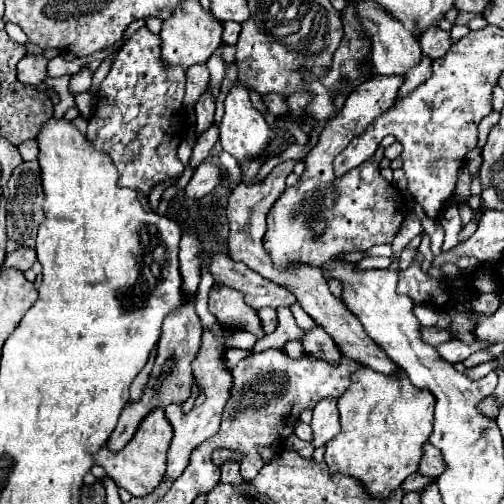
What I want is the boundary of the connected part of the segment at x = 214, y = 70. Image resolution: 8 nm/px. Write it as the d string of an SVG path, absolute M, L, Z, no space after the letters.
M224 43L214 51L214 55L208 59L208 69L210 69L210 81L212 81L212 85L214 85L214 97L218 97L218 93L220 93L220 83L222 83L222 79L224 79L224 71L226 71L226 63L222 61L222 57L220 57L220 51L222 51L222 47L224 47Z

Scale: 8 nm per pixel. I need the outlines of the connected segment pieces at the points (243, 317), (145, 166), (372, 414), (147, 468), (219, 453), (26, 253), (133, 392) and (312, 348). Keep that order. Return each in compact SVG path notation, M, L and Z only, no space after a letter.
M214 283L214 287L210 289L208 305L210 305L210 313L218 321L224 321L234 327L242 327L244 331L254 333L258 339L264 337L258 313L244 303L244 295L240 295L240 291Z
M140 27L118 51L110 73L100 83L94 97L94 111L88 121L90 141L96 149L106 151L118 173L120 185L150 195L152 187L180 179L184 165L178 159L178 143L182 139L182 99L184 71L162 63L160 35Z
M362 365L360 371L350 375L350 387L338 399L340 425L342 431L326 443L326 463L332 473L344 473L360 479L368 493L382 499L396 491L402 481L418 471L418 463L422 457L422 445L428 441L432 433L432 413L434 413L434 395L414 387L406 381L406 375L400 371L396 375L382 375Z
M152 411L152 415L148 415L148 419L144 419L144 423L140 423L140 431L136 433L136 439L132 439L132 443L128 443L128 447L124 447L124 451L112 455L112 451L108 451L108 447L102 447L102 451L98 451L94 455L94 459L96 459L96 465L104 467L104 471L114 479L114 483L118 487L126 489L132 497L146 497L164 479L166 451L168 451L170 439L172 439L172 425L168 423L164 411Z
M216 449L214 453L212 453L212 461L214 461L214 465L218 465L218 467L222 467L226 461L236 461L236 463L240 463L240 455L238 453L234 453L234 451L230 451L230 449Z
M16 247L12 253L6 255L6 261L4 261L4 267L16 267L16 269L22 269L22 271L28 271L32 267L32 263L36 261L36 251L30 249L30 247Z
M156 347L152 349L150 359L148 359L148 363L144 365L144 369L140 371L140 375L136 375L136 379L134 379L132 385L130 385L130 401L132 401L132 403L134 403L134 401L140 401L140 397L142 397L142 391L144 391L148 379L150 379L152 367L154 367L154 357L156 357Z
M316 325L310 331L306 331L306 337L304 337L302 343L304 343L304 351L312 359L320 359L320 361L326 361L330 365L338 365L340 363L342 355L338 351L338 347L334 345L330 335L320 325Z

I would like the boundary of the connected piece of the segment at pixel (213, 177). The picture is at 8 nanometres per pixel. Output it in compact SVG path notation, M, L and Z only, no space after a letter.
M202 163L196 173L192 175L186 191L184 191L184 197L186 199L202 199L206 197L208 193L212 193L220 183L222 183L224 175L222 175L222 169L214 163Z

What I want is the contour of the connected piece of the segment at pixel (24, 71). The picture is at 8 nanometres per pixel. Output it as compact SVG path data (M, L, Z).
M24 55L18 61L18 79L24 85L40 85L46 81L48 59L44 55Z

